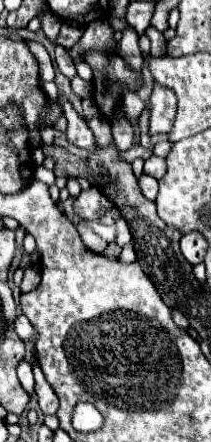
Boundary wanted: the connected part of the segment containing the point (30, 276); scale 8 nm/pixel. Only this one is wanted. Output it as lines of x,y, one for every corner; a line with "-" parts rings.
34,266
26,268
26,270
24,270
24,280
22,280
22,284
20,284
20,290
22,290
22,292
30,292
30,290
34,290
38,284
40,284
40,272
38,272
38,268
34,268

